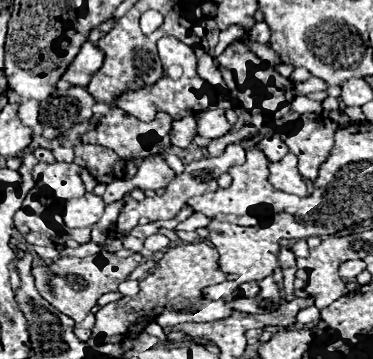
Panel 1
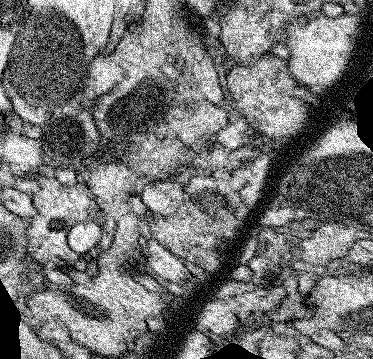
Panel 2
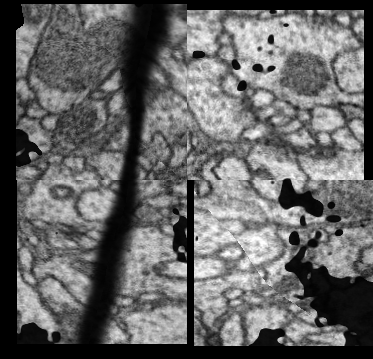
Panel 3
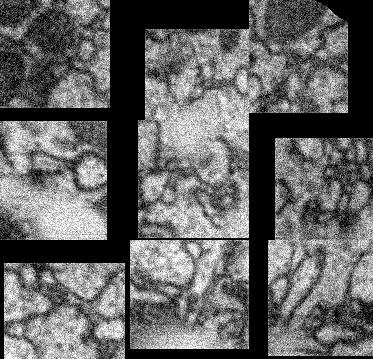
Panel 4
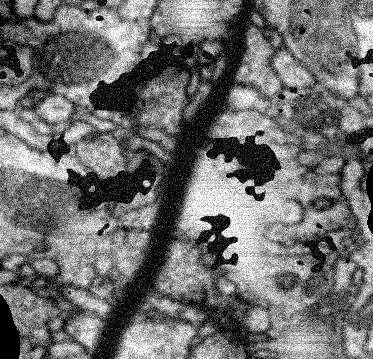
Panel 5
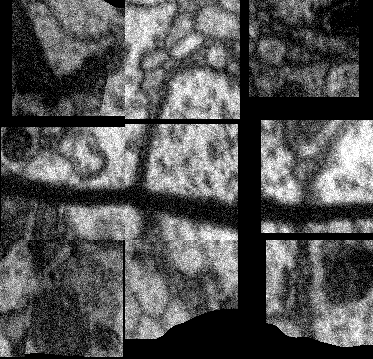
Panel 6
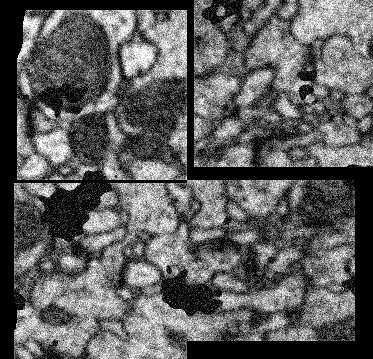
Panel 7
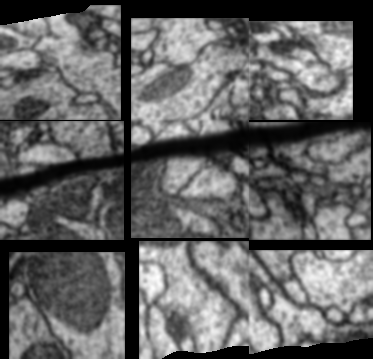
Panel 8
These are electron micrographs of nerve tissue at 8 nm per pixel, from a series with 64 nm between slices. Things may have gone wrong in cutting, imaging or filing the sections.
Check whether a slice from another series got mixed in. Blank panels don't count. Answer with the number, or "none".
6

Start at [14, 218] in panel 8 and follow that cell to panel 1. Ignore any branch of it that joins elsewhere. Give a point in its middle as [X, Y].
[10, 136]

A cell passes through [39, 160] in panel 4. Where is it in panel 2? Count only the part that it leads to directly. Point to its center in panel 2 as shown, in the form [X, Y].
[117, 30]

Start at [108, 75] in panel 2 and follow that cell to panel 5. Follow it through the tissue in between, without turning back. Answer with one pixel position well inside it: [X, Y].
[293, 73]

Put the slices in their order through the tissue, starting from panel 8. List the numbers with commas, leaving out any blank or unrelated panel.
8, 7, 4, 2, 3, 1, 5

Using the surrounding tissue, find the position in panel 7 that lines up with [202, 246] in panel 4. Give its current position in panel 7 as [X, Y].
[224, 208]

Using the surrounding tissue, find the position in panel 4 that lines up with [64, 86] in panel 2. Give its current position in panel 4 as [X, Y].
[4, 4]

